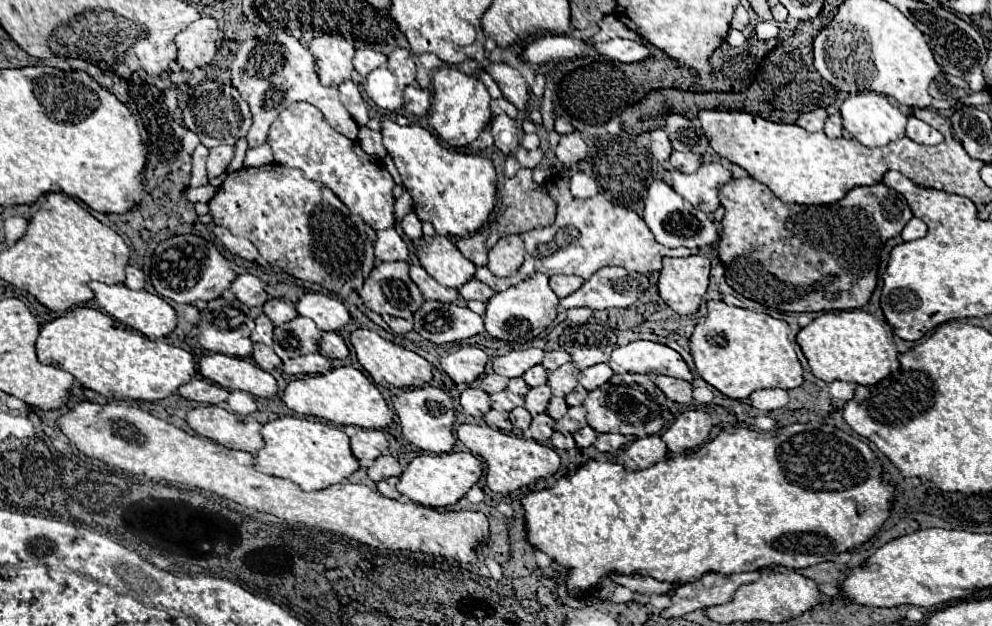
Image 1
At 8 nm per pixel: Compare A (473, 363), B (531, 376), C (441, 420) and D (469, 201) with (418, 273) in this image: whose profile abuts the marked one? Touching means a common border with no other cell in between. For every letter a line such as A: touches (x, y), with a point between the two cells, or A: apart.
A: apart
B: apart
C: apart
D: apart

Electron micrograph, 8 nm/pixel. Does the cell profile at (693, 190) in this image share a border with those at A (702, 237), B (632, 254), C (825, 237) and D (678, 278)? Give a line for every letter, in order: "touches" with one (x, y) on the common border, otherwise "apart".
A: touches (688, 201)
B: apart
C: touches (719, 191)
D: apart

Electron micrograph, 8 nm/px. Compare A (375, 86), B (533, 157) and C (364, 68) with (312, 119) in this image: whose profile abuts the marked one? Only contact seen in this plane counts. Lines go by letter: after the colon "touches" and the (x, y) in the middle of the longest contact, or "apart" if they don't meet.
A: apart
B: apart
C: apart

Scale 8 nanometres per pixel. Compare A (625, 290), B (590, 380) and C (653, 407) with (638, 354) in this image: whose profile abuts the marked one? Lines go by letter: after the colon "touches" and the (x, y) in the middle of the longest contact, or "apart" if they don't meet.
A: apart
B: touches (611, 367)
C: touches (636, 373)

